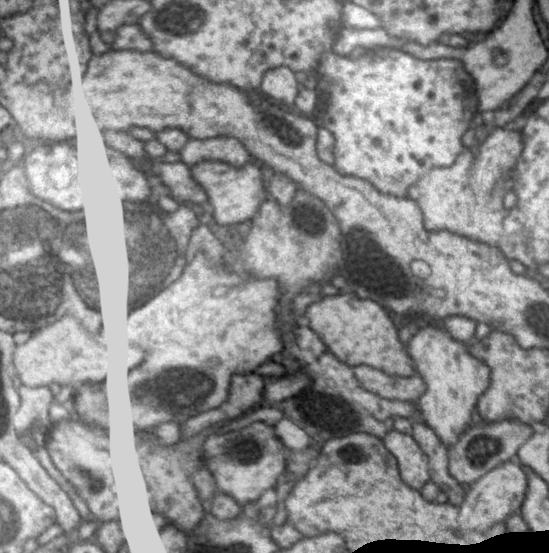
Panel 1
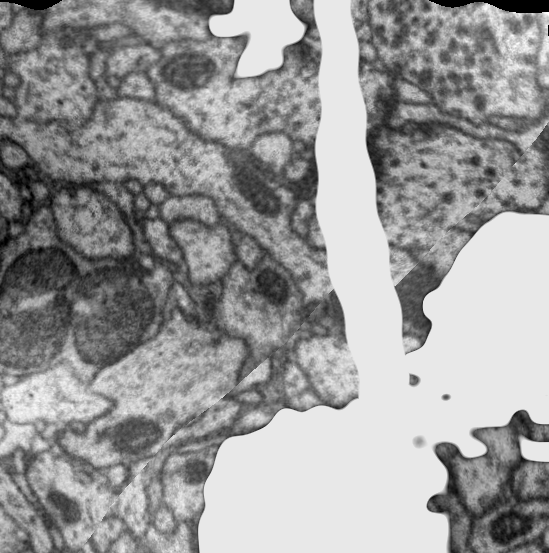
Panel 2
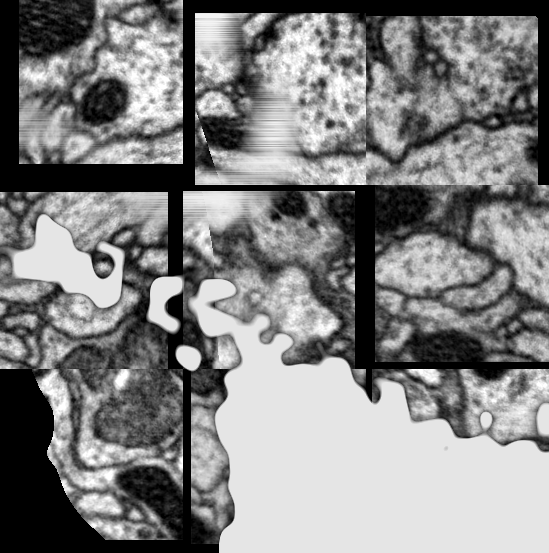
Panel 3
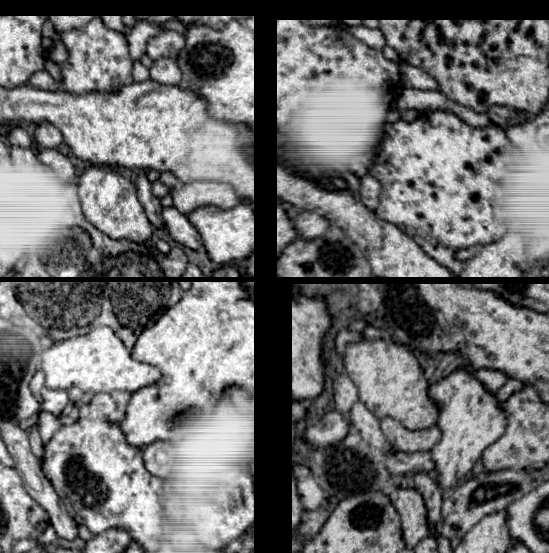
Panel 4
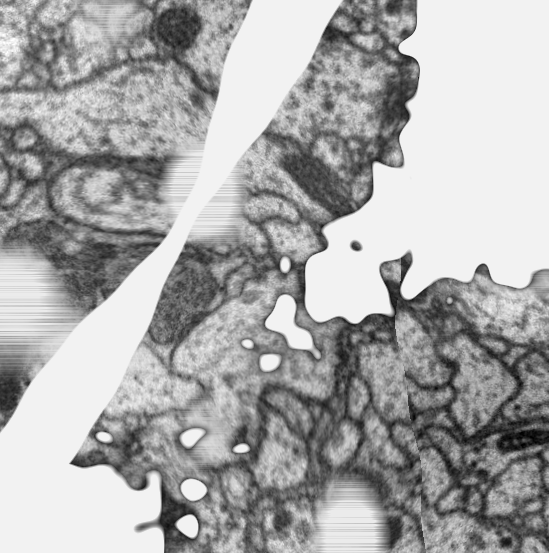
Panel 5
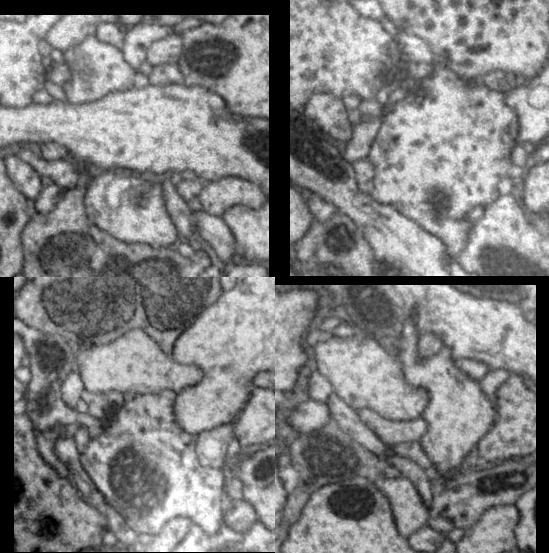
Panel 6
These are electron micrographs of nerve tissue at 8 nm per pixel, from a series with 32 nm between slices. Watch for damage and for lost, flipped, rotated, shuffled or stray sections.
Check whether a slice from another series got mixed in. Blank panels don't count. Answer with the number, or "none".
none

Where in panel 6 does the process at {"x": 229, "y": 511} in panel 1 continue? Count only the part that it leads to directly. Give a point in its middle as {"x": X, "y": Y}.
{"x": 241, "y": 516}

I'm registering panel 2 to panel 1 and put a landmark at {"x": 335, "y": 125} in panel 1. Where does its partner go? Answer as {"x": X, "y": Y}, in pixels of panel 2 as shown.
{"x": 382, "y": 196}

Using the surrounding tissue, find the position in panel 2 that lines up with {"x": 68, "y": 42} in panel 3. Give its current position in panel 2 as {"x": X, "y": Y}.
{"x": 196, "y": 6}

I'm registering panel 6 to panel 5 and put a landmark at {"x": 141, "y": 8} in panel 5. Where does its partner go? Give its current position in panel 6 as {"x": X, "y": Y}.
{"x": 167, "y": 36}

